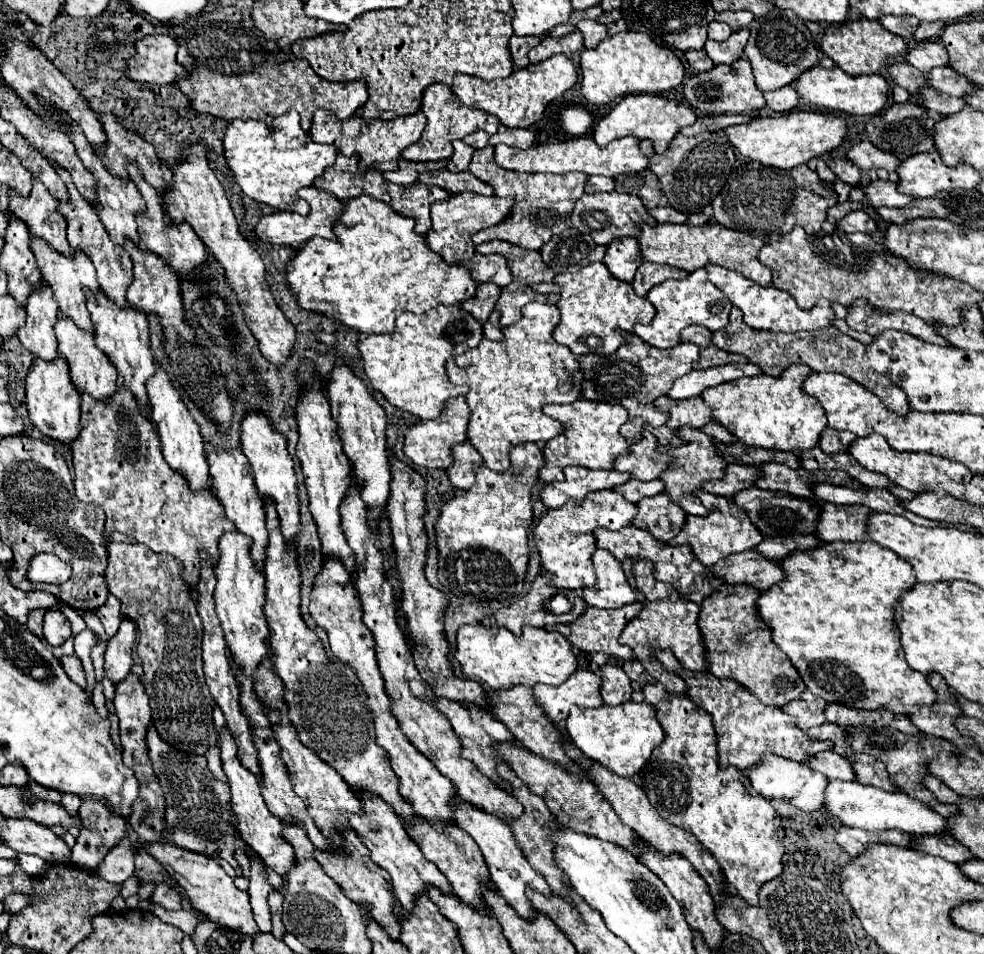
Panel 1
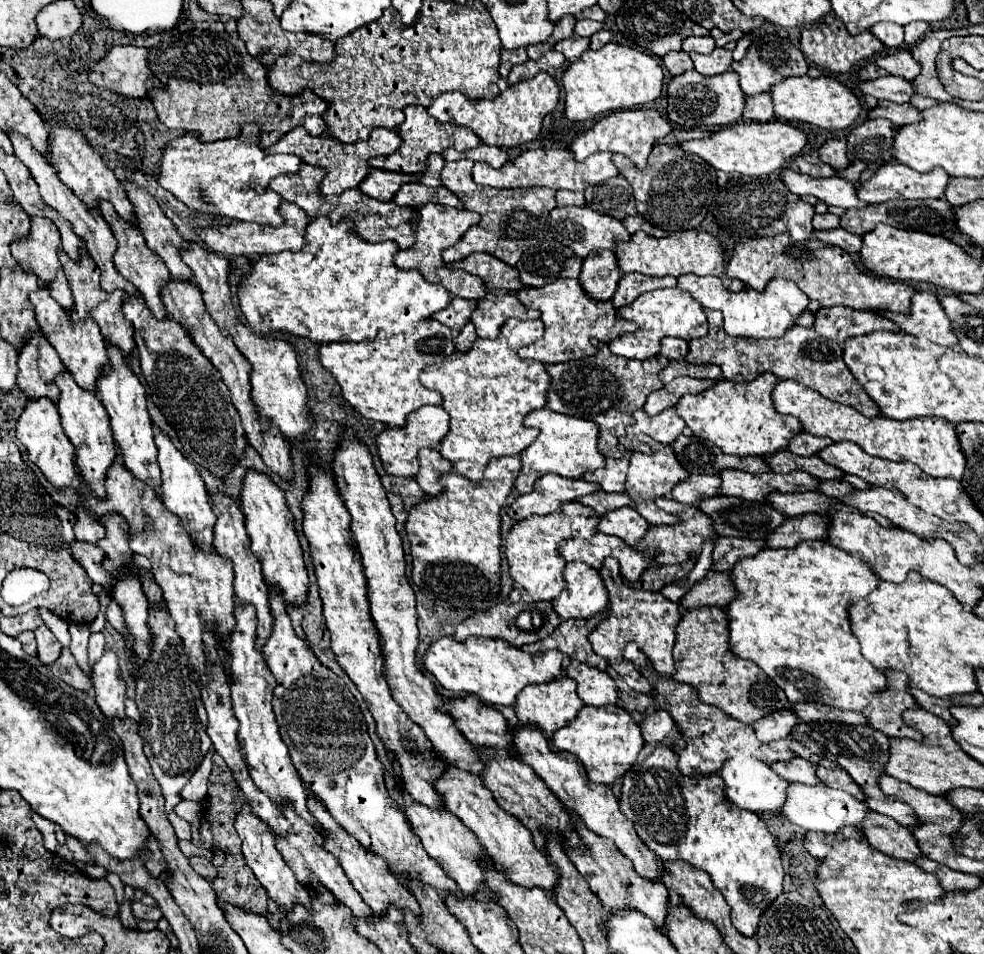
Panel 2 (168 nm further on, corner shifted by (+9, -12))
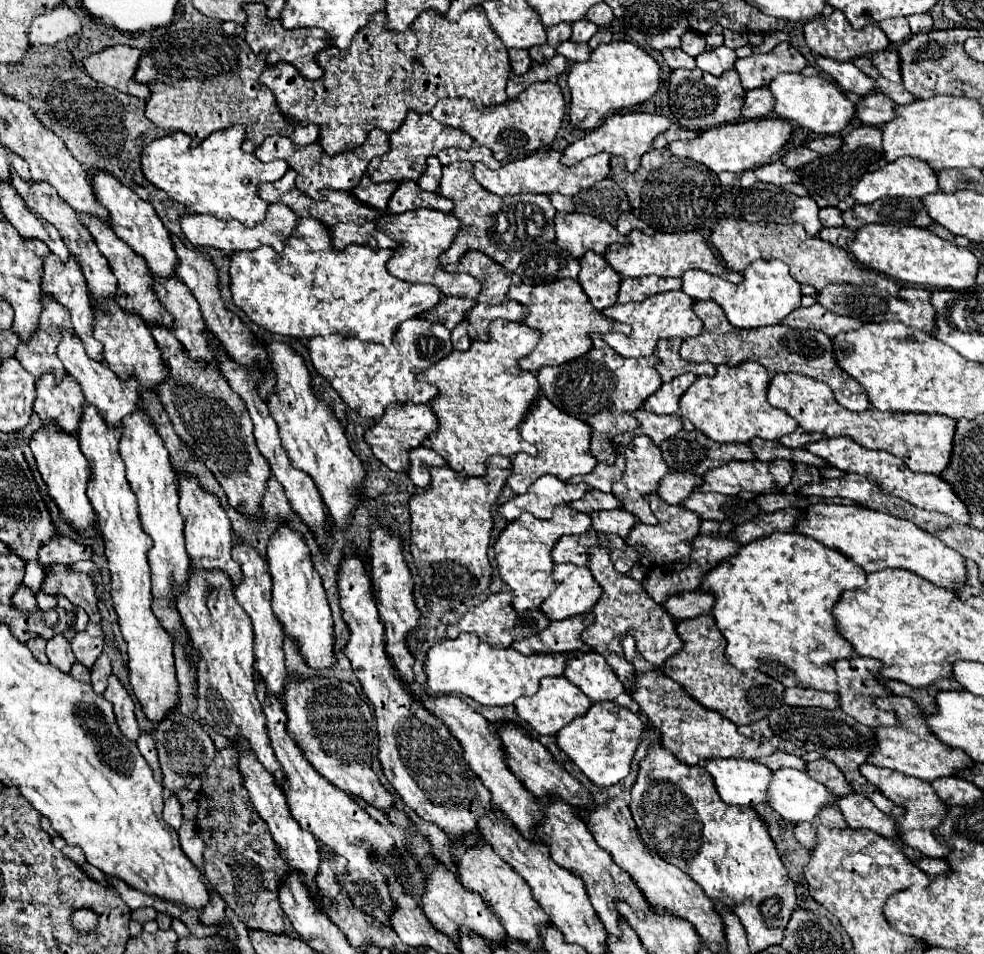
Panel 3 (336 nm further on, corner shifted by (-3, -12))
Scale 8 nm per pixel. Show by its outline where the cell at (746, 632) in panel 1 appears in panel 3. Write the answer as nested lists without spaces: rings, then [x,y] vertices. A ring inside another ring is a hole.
[[[711,614],[679,620],[677,634],[683,640],[683,648],[663,662],[665,676],[675,680],[689,696],[693,696],[703,708],[723,714],[733,724],[743,726],[765,718],[773,708],[783,706],[783,684],[769,678],[759,670],[741,672],[733,668],[725,658],[725,638],[719,632]]]

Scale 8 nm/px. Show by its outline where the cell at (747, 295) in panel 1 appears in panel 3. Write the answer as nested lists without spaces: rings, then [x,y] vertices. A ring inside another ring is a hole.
[[[753,260],[743,272],[741,284],[725,282],[723,278],[703,270],[687,270],[683,274],[681,290],[697,300],[715,300],[723,308],[727,320],[737,328],[761,328],[779,324],[789,312],[801,306],[799,282],[789,274],[787,264],[781,260]]]

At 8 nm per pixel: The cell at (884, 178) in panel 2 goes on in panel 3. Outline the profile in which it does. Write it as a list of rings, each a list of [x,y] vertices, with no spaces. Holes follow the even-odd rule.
[[[899,158],[895,162],[885,164],[883,168],[875,170],[875,172],[867,172],[861,176],[861,180],[851,188],[851,196],[859,202],[859,204],[871,204],[877,198],[883,196],[903,196],[903,198],[919,198],[931,192],[939,192],[937,186],[937,176],[935,172],[921,160],[915,158]]]

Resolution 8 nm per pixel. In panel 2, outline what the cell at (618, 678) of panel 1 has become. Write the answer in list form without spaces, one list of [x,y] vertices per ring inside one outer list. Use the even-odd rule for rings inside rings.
[[[573,660],[567,666],[567,674],[577,682],[577,694],[585,704],[589,706],[617,704],[617,686],[607,672]]]

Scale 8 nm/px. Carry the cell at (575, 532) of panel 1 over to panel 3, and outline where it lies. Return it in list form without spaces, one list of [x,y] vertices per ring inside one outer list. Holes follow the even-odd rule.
[[[559,506],[553,512],[551,520],[539,520],[529,512],[523,512],[515,522],[509,522],[493,544],[495,560],[499,568],[501,580],[513,590],[513,608],[515,612],[525,612],[529,608],[541,606],[543,600],[555,590],[555,582],[551,580],[551,548],[563,534],[585,534],[591,528],[589,514],[575,512],[569,506]]]

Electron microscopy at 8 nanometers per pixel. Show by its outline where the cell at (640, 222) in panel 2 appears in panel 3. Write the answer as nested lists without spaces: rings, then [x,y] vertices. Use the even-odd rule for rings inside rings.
[[[625,212],[625,214],[617,220],[617,226],[615,226],[615,228],[617,228],[617,232],[627,234],[629,230],[633,230],[633,228],[635,228],[635,220],[637,220],[637,218],[635,218],[631,212]]]

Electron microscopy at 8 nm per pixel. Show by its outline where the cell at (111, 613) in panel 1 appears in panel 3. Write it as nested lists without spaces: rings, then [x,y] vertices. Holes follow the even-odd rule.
[[[101,654],[91,668],[91,688],[93,688],[93,692],[97,692],[97,694],[105,692],[109,674],[111,674],[111,662],[105,654]]]

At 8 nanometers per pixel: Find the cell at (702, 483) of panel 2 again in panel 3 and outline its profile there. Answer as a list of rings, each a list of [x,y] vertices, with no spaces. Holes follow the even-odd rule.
[[[671,472],[665,474],[659,480],[657,486],[657,496],[663,498],[667,504],[681,504],[685,496],[689,496],[689,492],[701,482],[699,476],[693,474],[681,474],[681,472]]]

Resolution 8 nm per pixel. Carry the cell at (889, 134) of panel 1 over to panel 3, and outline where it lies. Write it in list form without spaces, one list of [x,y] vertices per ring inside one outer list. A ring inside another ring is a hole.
[[[863,126],[843,136],[841,148],[833,156],[831,154],[819,156],[811,164],[807,164],[807,168],[795,168],[795,172],[799,172],[801,176],[799,184],[805,186],[809,196],[817,202],[817,206],[823,208],[823,206],[837,206],[837,202],[849,194],[855,180],[859,180],[865,172],[869,172],[875,164],[881,162],[883,162],[881,130],[875,126]]]

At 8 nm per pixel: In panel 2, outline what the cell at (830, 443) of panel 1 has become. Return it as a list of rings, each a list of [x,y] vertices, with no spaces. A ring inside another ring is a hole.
[[[801,432],[789,442],[789,450],[793,454],[797,454],[797,456],[815,456],[815,454],[819,454],[823,448],[827,448],[831,444],[833,444],[831,438],[821,438],[821,436]]]

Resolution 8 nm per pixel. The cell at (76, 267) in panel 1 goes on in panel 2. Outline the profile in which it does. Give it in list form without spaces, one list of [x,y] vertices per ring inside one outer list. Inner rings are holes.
[[[43,286],[41,290],[31,294],[31,304],[35,306],[37,324],[45,332],[51,346],[57,350],[57,354],[59,354],[61,362],[65,364],[65,368],[73,374],[75,382],[81,388],[95,390],[95,382],[101,376],[101,366],[107,364],[107,350],[105,350],[105,340],[99,332],[99,324],[95,324],[93,320],[85,320],[83,324],[79,324],[79,320],[73,320],[73,312],[67,312],[61,304],[57,304],[51,298],[49,290],[51,288]]]

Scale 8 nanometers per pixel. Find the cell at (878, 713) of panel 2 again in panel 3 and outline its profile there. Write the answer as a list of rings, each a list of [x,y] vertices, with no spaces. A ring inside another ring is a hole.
[[[851,656],[851,658],[843,658],[837,660],[833,664],[835,672],[837,672],[837,684],[839,684],[839,706],[843,712],[851,714],[851,718],[855,718],[857,722],[869,726],[869,728],[877,728],[877,726],[893,726],[895,724],[895,714],[893,712],[883,712],[879,710],[873,700],[877,696],[889,696],[889,690],[883,688],[879,684],[879,668],[881,664],[871,660],[871,658],[859,658],[859,656]]]

